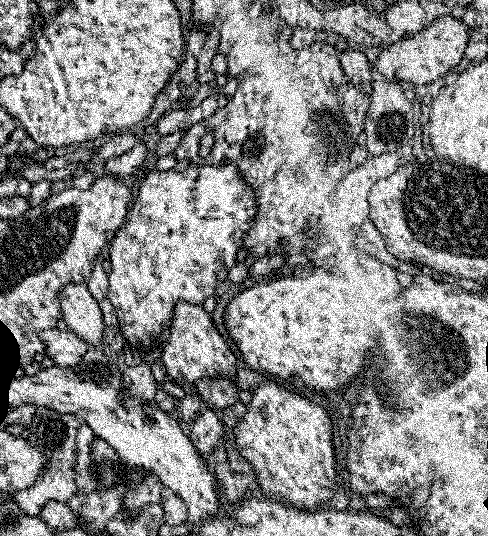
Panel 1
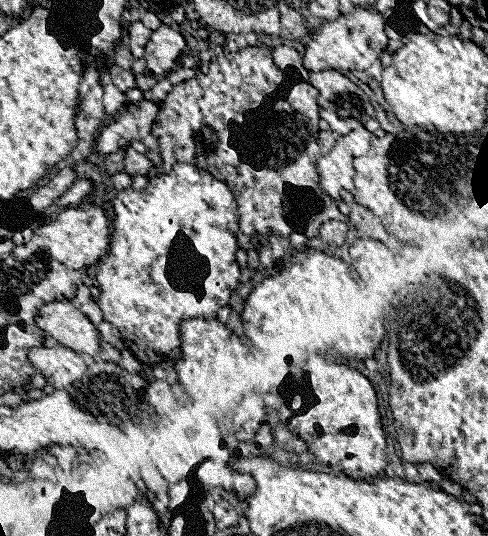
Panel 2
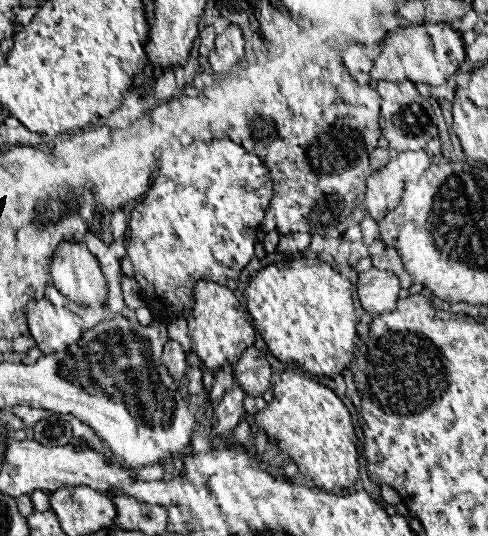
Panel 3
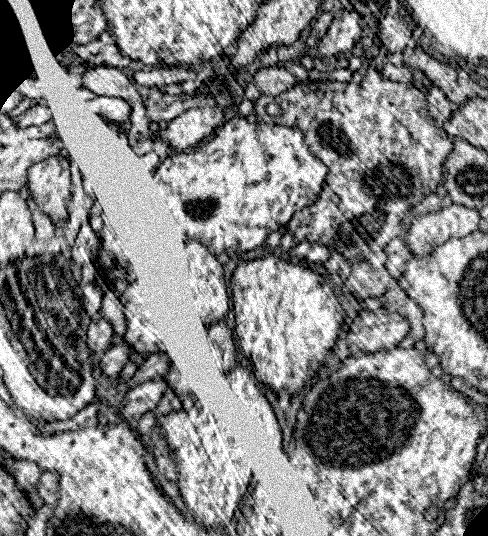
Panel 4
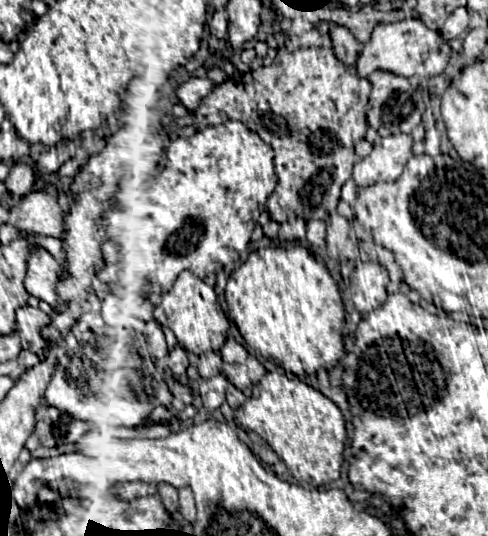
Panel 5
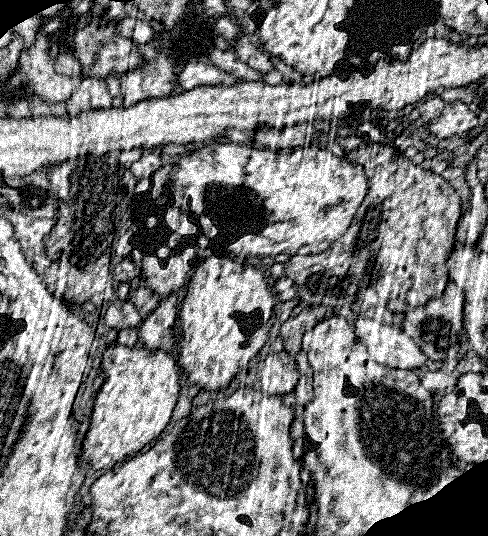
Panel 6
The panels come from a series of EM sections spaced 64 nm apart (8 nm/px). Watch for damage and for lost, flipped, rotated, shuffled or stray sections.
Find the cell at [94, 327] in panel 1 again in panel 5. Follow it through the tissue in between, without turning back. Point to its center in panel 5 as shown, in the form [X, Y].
[45, 271]

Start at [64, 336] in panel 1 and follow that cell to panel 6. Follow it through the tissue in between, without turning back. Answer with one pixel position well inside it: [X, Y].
[91, 93]

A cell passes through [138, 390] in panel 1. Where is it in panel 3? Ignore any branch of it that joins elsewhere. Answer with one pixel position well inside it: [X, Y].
[174, 358]

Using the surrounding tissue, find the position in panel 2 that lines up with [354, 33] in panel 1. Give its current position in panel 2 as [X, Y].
[283, 31]

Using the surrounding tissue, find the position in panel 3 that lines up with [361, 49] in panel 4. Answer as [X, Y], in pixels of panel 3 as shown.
[252, 52]

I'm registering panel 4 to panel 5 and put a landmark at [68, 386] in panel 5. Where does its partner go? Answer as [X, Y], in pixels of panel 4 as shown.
[1, 315]

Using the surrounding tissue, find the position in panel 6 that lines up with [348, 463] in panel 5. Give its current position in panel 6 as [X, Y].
[113, 467]

